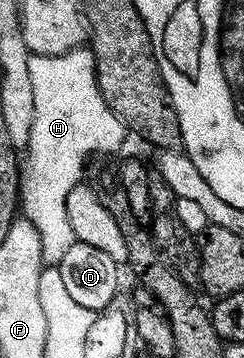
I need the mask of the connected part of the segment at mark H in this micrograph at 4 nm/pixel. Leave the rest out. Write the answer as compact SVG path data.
M76 47L62 53L59 57L40 57L32 56L29 63L29 75L33 79L33 131L27 140L25 156L27 156L27 165L25 161L25 172L21 177L21 213L27 220L33 223L33 227L37 227L37 231L41 235L41 251L43 252L43 260L47 263L58 263L65 255L65 251L69 251L69 247L75 244L75 236L73 235L73 227L69 227L69 215L67 214L67 196L69 191L73 191L73 187L80 184L85 177L85 166L96 155L111 155L114 149L119 149L123 145L123 133L125 134L125 126L121 119L117 119L117 115L105 103L105 99L99 90L99 84L95 78L95 56L91 54L90 48Z

